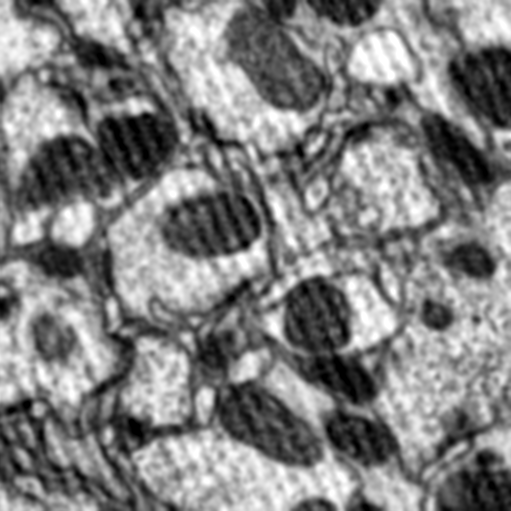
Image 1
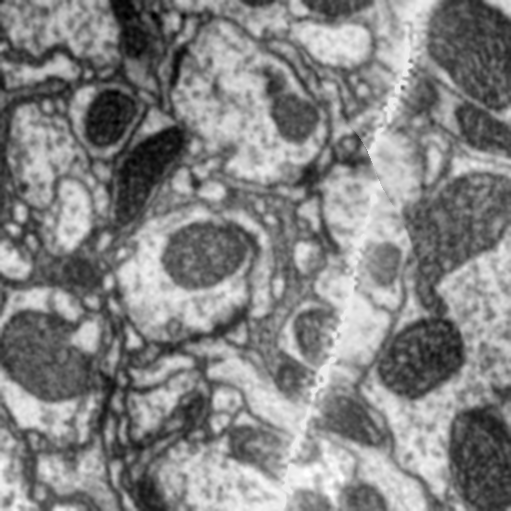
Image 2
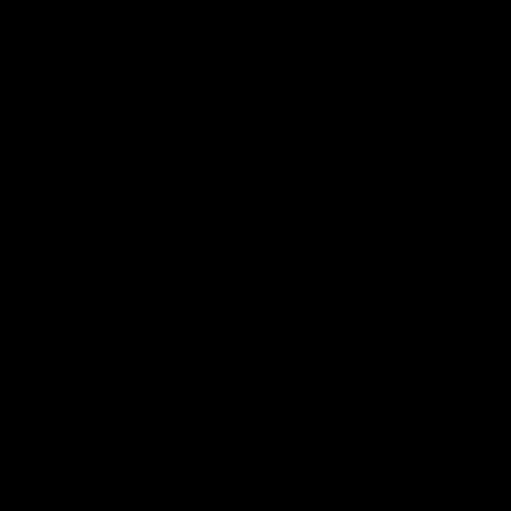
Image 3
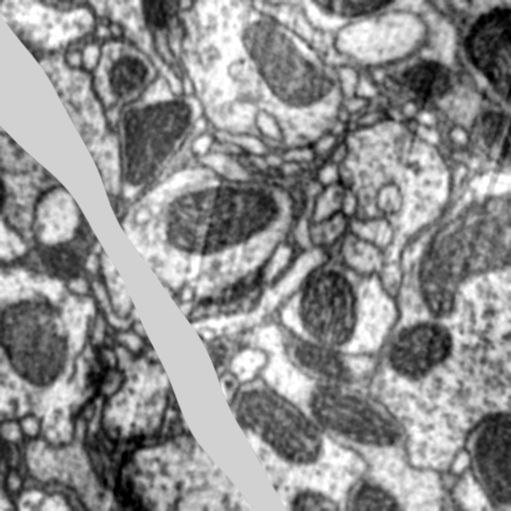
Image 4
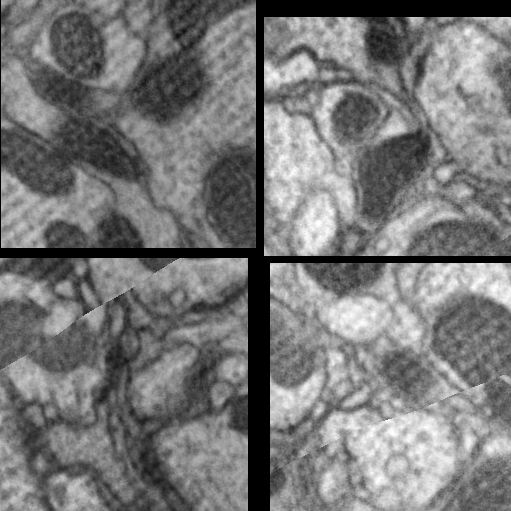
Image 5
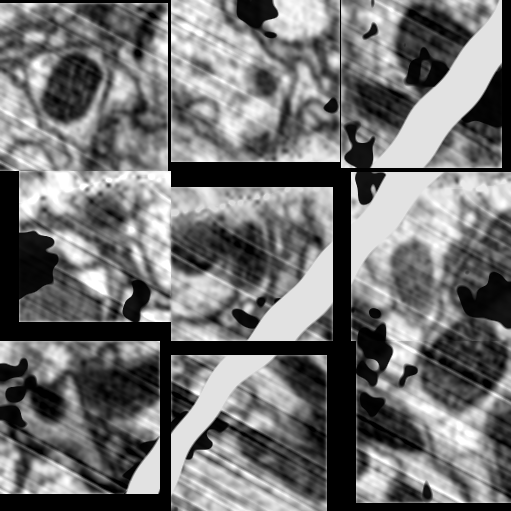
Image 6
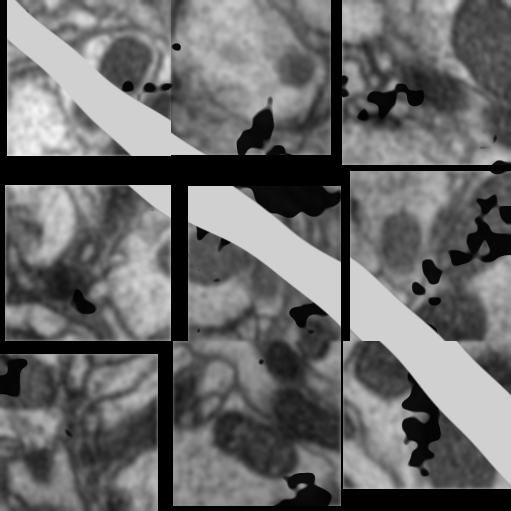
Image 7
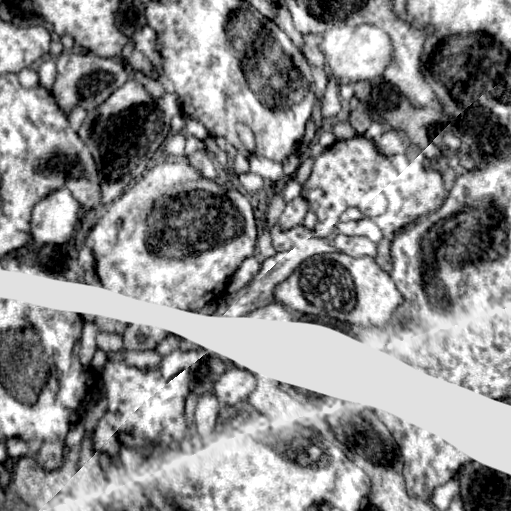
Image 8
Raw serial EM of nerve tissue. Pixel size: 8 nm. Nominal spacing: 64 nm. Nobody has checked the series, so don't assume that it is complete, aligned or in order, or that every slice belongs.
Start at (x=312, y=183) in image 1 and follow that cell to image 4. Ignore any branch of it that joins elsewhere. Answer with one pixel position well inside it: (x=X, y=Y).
(x=331, y=202)

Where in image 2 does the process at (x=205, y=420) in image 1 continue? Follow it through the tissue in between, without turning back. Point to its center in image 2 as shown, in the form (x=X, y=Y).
(x=216, y=422)

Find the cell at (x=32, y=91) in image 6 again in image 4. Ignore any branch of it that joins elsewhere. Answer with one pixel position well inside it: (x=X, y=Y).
(x=122, y=73)

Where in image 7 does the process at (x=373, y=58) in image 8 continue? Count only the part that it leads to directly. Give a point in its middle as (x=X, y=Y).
(x=348, y=19)

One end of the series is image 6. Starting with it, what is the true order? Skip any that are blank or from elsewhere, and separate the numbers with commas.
6, 7, 2, 5, 4, 8, 1

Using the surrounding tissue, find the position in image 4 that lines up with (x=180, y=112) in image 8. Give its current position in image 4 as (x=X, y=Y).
(x=201, y=117)

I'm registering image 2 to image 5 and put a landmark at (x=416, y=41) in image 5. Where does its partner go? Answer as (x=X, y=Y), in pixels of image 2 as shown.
(x=171, y=40)

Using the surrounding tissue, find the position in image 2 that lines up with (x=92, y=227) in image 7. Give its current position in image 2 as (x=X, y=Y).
(x=107, y=216)

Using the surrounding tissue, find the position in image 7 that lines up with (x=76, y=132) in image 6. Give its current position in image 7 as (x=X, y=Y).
(x=102, y=142)

